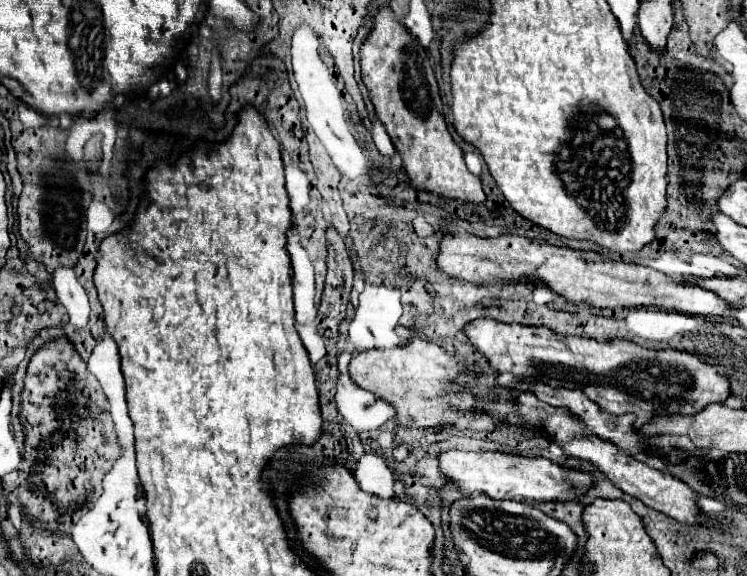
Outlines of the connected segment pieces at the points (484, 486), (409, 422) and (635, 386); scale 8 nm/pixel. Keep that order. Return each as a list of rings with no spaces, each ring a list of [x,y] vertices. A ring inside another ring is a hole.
[[[440,452],[440,472],[466,496],[488,494],[494,500],[568,500],[572,494],[584,494],[592,486],[588,472],[574,472],[554,464],[548,458],[526,458],[506,452]]]
[[[412,338],[408,344],[398,348],[382,348],[382,350],[366,350],[354,354],[350,362],[350,378],[364,390],[376,394],[376,398],[388,402],[396,416],[394,422],[398,426],[446,426],[454,424],[456,428],[472,428],[472,430],[492,430],[492,426],[500,420],[510,424],[520,424],[520,418],[514,410],[514,402],[510,396],[498,398],[494,404],[476,406],[474,394],[462,390],[454,384],[460,366],[448,356],[444,348],[434,342]]]
[[[492,318],[468,322],[464,334],[498,374],[530,378],[554,388],[580,388],[592,402],[598,402],[602,410],[614,416],[636,414],[640,426],[656,414],[696,414],[712,402],[722,402],[730,394],[728,380],[688,352],[656,352],[626,340],[596,342],[590,338],[562,336],[544,326],[502,324]]]

